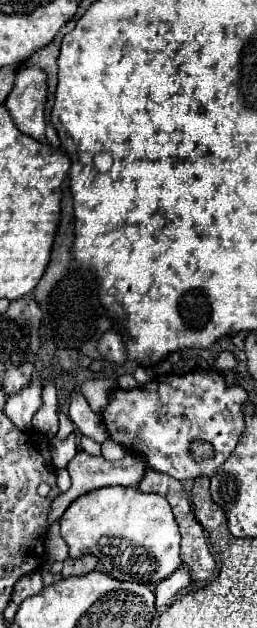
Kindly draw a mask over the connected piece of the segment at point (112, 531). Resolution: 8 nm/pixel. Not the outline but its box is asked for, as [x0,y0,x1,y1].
[60,486,180,584]

